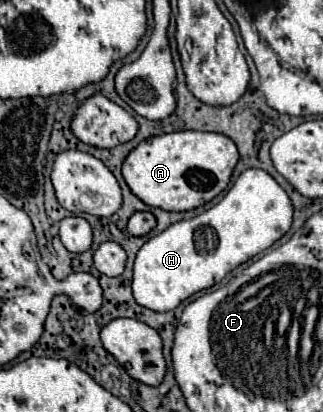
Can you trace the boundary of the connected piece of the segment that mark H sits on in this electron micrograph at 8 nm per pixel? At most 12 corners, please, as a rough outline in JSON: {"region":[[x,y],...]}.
{"region":[[260,168],[136,254],[154,312],[280,240],[292,202]]}

